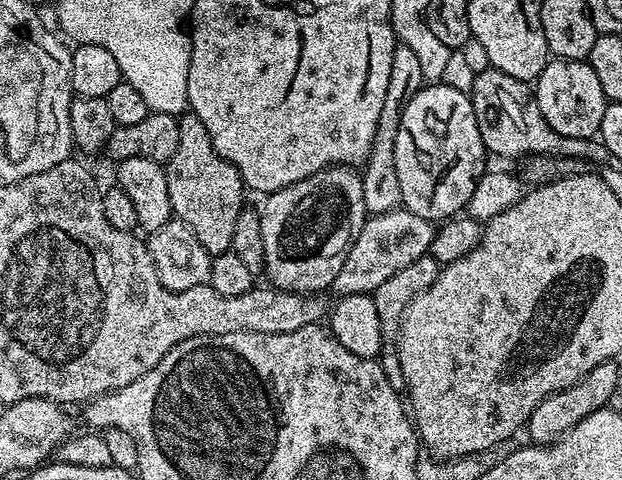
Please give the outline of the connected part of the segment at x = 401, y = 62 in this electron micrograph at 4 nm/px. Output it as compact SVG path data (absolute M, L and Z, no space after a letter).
M396 42L393 49L393 66L389 68L389 89L385 89L385 102L381 104L381 117L377 117L377 133L373 133L373 145L369 149L367 159L361 165L361 190L365 197L365 209L368 216L389 213L402 204L401 180L397 177L397 129L401 129L401 113L405 113L405 105L417 97L417 93L425 86L421 73L421 64L409 49L409 45Z

